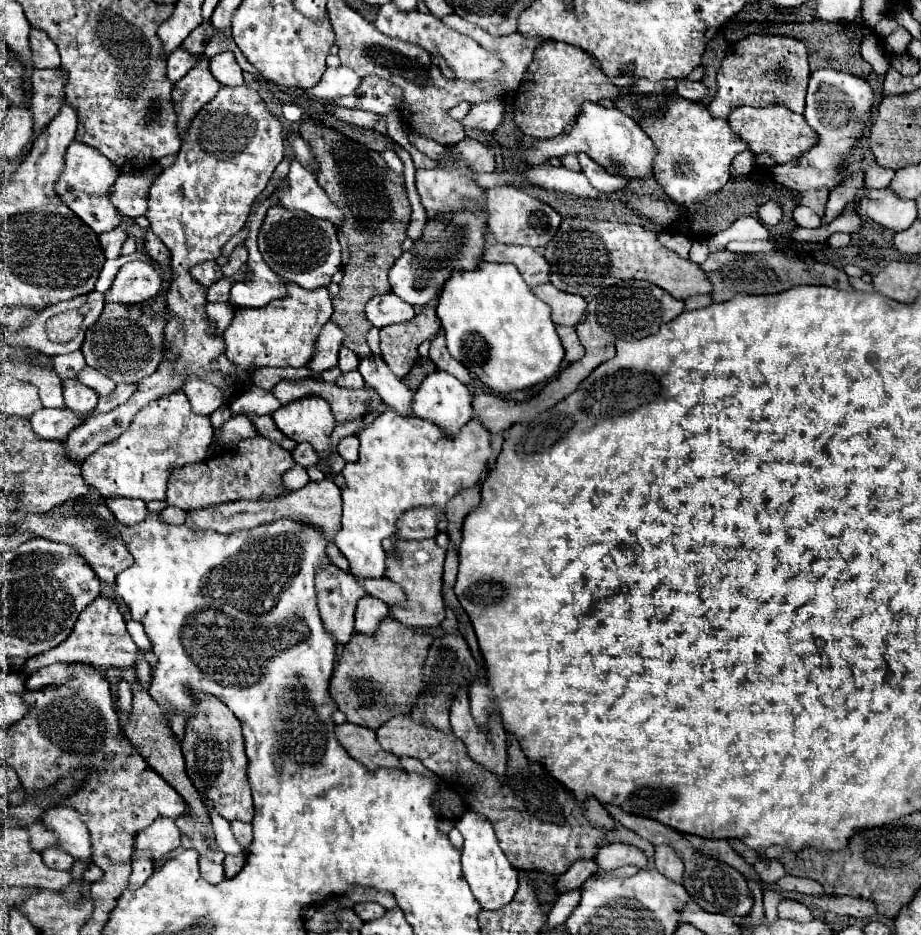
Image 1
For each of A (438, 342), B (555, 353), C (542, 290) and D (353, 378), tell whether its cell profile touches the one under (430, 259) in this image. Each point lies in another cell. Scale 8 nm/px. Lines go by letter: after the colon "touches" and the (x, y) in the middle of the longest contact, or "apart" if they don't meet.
A: apart
B: touches (459, 272)
C: apart
D: apart

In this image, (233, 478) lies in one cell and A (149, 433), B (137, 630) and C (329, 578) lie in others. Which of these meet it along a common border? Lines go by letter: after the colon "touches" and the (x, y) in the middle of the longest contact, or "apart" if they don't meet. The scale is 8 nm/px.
A: touches (177, 468)
B: apart
C: apart

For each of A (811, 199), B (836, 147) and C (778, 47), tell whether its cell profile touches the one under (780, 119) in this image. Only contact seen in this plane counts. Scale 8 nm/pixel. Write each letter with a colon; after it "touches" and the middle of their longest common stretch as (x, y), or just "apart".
A: apart
B: touches (808, 150)
C: touches (765, 107)

